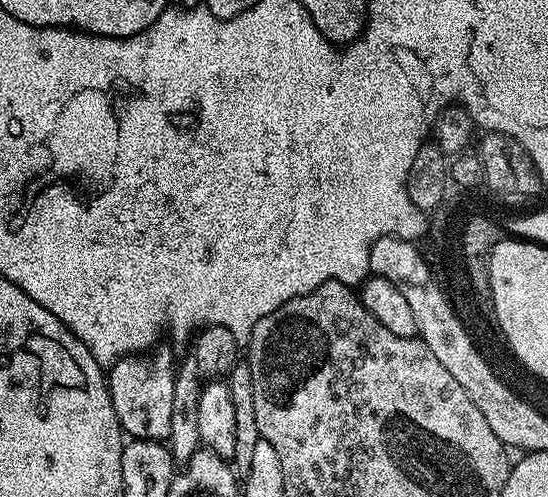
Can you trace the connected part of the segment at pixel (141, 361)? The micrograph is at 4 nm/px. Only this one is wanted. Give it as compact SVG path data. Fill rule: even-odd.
M159 349L151 355L122 357L106 373L108 394L120 420L120 427L129 438L137 441L164 443L170 435L170 419L174 416L174 379L177 366L174 361L172 365L170 350Z

